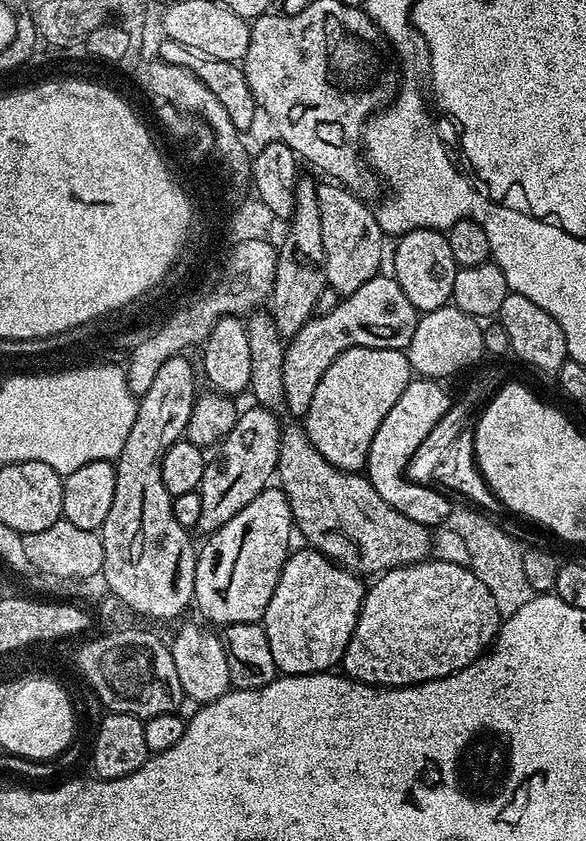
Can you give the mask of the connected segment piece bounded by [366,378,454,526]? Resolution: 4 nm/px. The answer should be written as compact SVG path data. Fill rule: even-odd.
M413 378L402 390L402 398L394 402L390 414L382 418L382 426L378 426L378 434L374 434L374 442L370 442L366 477L374 490L384 502L389 503L394 510L404 514L414 522L427 526L440 526L445 523L450 514L453 501L443 496L443 491L435 492L432 486L409 480L406 473L408 464L424 439L431 437L438 429L439 422L449 415L454 400L448 397L443 383L427 378Z

